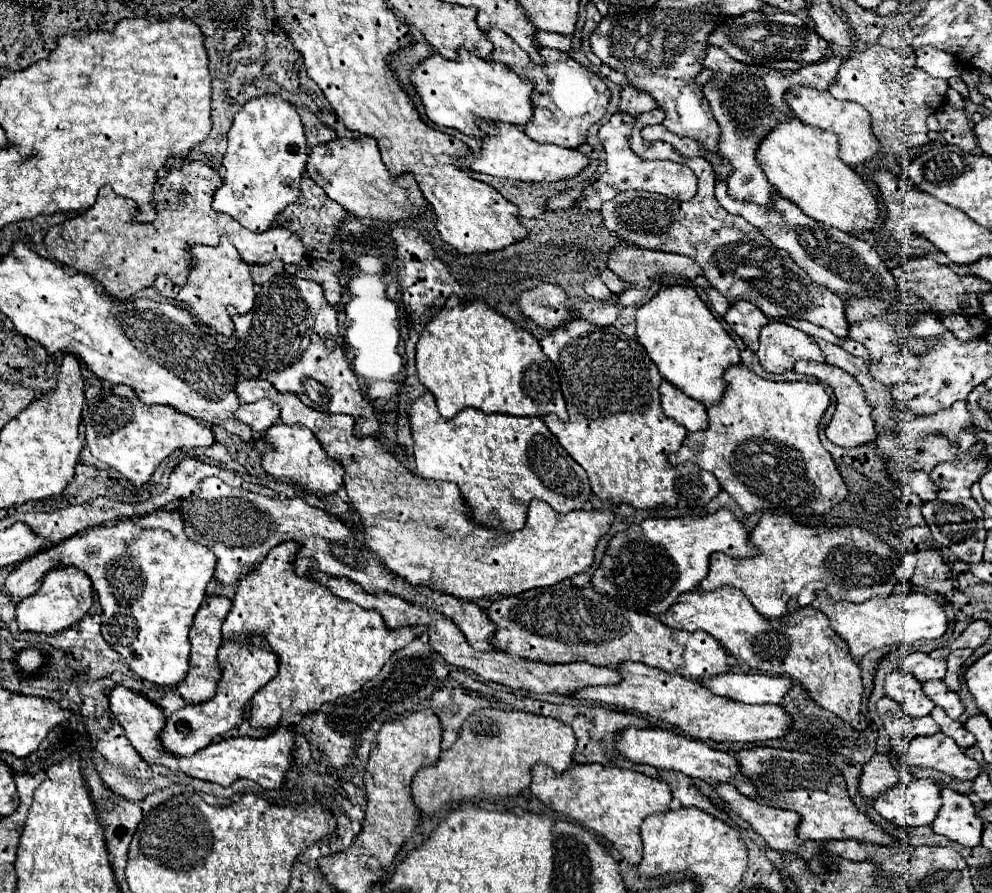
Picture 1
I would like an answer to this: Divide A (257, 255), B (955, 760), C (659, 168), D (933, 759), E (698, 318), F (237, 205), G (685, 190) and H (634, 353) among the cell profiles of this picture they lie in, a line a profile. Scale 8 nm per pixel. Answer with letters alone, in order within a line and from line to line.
A
B D
C G
E
F
H

